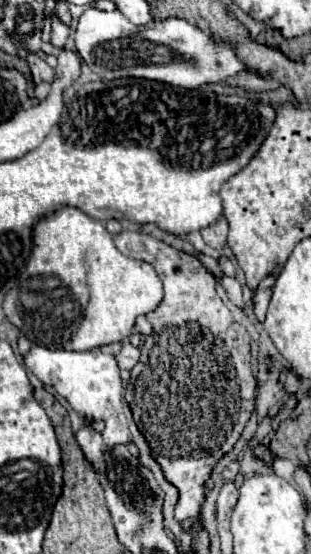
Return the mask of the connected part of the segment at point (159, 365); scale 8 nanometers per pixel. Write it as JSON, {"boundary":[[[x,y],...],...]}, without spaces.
{"boundary":[[[122,230],[112,238],[122,254],[152,264],[164,282],[164,300],[154,312],[146,316],[154,328],[154,334],[146,338],[140,346],[142,356],[138,364],[132,368],[126,400],[132,408],[136,424],[140,426],[142,434],[152,446],[152,456],[162,466],[166,480],[170,480],[180,490],[176,518],[188,526],[192,518],[200,512],[206,478],[210,476],[220,456],[234,448],[254,410],[256,378],[252,374],[250,364],[250,334],[246,332],[246,328],[232,320],[230,310],[216,294],[214,274],[208,272],[196,256],[184,256],[184,252],[164,242],[158,242],[156,238],[144,232]]]}

